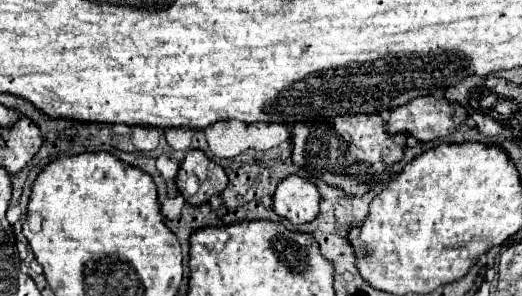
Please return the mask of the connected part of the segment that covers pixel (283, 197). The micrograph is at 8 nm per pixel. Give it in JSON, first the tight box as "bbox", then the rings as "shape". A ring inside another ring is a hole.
{"bbox":[272,176,320,224],"shape":[[[288,176],[284,178],[276,194],[272,196],[274,212],[292,224],[306,224],[312,222],[318,216],[318,204],[320,194],[316,184],[300,178],[300,176]]]}

